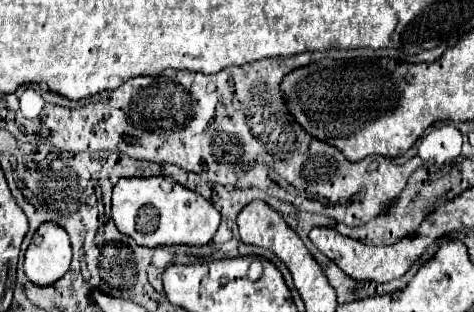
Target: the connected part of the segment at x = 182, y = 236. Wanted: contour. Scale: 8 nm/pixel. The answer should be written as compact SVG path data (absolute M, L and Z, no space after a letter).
M167 176L121 178L113 188L111 218L121 234L131 236L139 246L147 248L171 244L205 246L221 222L221 214L217 214L217 208L209 200Z

